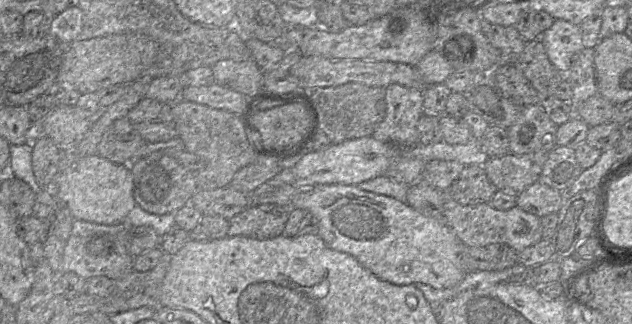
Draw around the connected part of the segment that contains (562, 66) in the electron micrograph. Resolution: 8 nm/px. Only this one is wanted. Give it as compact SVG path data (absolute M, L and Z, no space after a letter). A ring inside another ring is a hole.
M556 19L552 26L540 35L539 39L550 62L562 74L568 72L574 57L584 49L579 26Z

